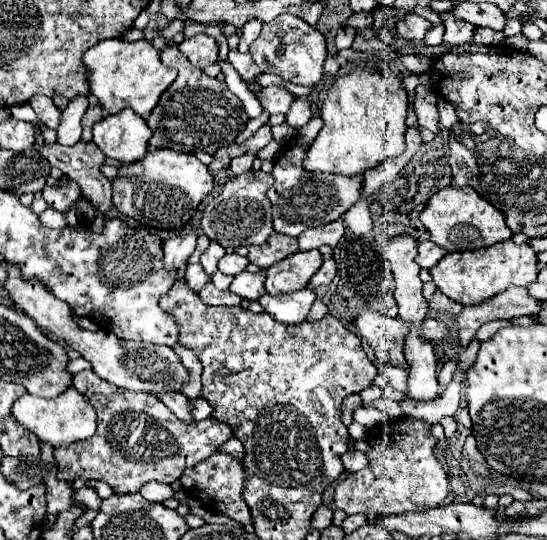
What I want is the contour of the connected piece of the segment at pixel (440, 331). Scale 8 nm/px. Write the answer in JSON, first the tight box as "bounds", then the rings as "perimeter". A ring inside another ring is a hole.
{"bounds":[422,318,448,340],"perimeter":[[[426,318],[422,322],[422,326],[424,326],[424,338],[426,340],[442,340],[448,334],[446,326],[434,318]]]}

